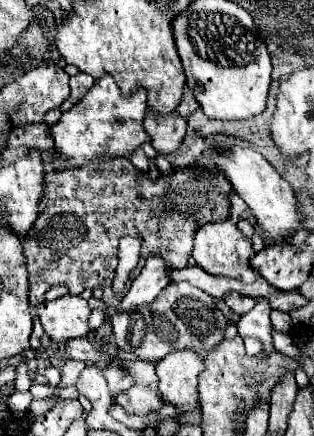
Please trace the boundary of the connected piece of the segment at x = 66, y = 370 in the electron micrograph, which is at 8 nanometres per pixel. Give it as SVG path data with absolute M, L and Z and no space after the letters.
M67 360L63 366L61 366L61 384L59 386L69 386L69 384L75 384L75 380L79 378L81 370L85 368L83 362L79 360Z

